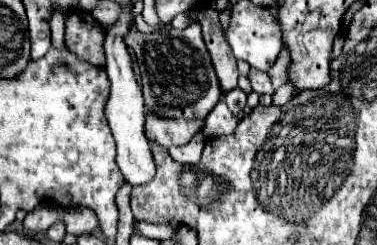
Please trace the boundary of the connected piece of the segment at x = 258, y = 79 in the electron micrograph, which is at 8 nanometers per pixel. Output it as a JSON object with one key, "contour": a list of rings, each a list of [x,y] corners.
{"contour":[[[250,69],[248,79],[250,79],[252,89],[254,89],[256,93],[260,93],[260,95],[264,95],[264,93],[274,93],[272,83],[270,83],[270,77],[268,77],[266,73],[260,73],[260,71],[256,71],[256,69]]]}

